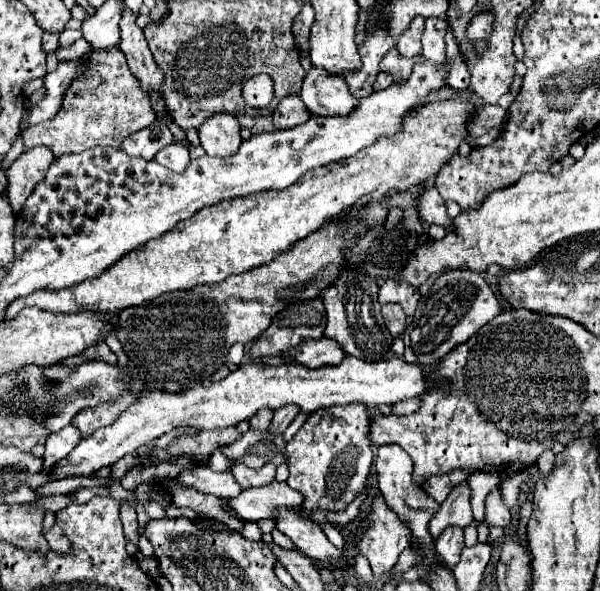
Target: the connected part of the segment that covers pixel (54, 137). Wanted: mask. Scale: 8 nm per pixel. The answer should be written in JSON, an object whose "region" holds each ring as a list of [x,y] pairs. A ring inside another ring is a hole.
{"region":[[[120,48],[92,50],[86,58],[90,60],[90,68],[86,68],[86,76],[78,78],[66,90],[60,114],[46,124],[28,126],[26,132],[22,132],[26,150],[46,144],[48,148],[54,148],[54,156],[58,158],[62,154],[76,154],[92,146],[119,148],[126,136],[156,122],[156,112],[152,110],[148,96],[142,88],[138,88],[138,80],[130,76]]]}

